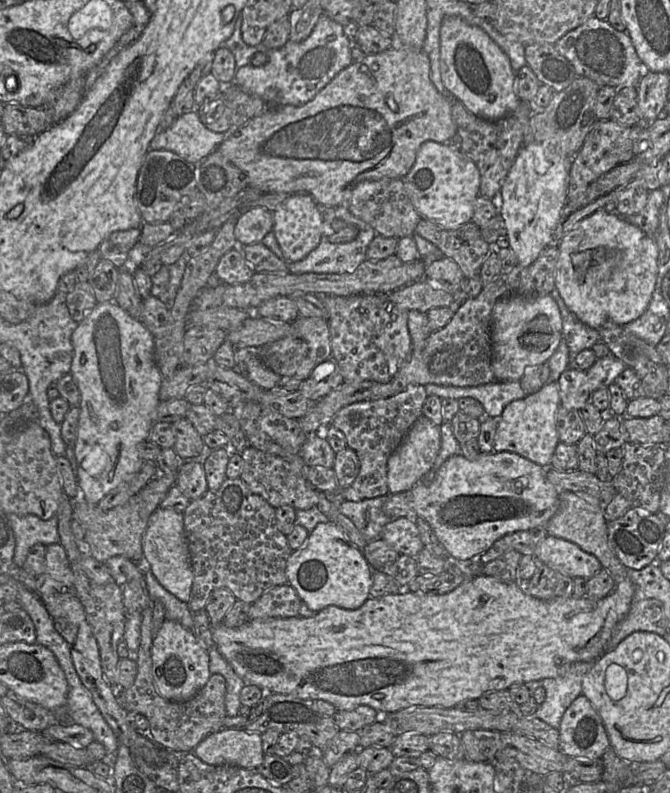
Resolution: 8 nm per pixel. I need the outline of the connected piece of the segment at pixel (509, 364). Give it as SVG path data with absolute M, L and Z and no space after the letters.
M507 295L499 299L491 313L491 366L498 382L519 381L528 367L546 363L562 340L562 318L551 295Z

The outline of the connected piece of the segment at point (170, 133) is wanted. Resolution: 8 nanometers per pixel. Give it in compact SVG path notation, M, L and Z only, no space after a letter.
M193 110L178 116L170 127L157 132L150 142L149 150L168 150L197 164L216 150L235 130L231 128L225 133L210 131Z

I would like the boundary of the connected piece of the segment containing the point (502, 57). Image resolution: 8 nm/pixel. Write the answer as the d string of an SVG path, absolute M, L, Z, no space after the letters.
M453 16L446 17L444 18L441 24L441 28L440 28L440 69L441 69L442 82L445 88L449 90L452 96L455 99L459 100L470 113L476 116L479 116L487 120L498 120L498 119L501 119L509 115L513 111L515 111L520 104L521 100L517 96L517 93L515 90L515 73L512 70L510 59L507 56L507 54L505 54L505 52L490 38L490 36L483 29L477 26L470 25L459 17L453 17Z

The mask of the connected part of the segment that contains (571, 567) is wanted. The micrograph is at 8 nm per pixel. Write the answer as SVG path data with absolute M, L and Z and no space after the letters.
M547 535L537 546L534 558L560 574L589 580L603 569L599 560L565 539Z

